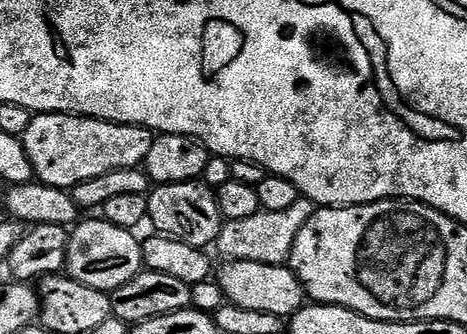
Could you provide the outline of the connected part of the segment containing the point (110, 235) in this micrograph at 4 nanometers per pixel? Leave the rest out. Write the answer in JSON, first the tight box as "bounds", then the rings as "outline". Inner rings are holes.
{"bounds":[65,218,143,293],"outline":[[[104,218],[86,220],[73,225],[68,242],[65,271],[71,280],[84,282],[92,290],[114,293],[117,288],[132,282],[143,271],[142,240],[131,229],[112,226]]]}

